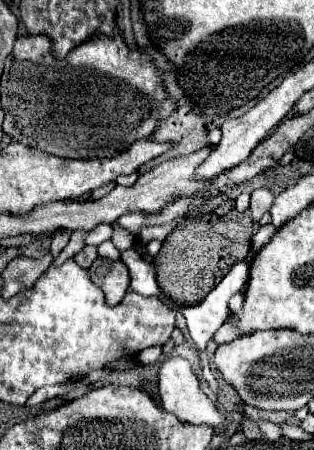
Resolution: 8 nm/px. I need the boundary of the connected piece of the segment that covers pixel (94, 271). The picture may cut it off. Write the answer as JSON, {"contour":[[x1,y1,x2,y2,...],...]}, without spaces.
{"contour":[[97,258,89,268,89,276,105,292,109,306,117,306,129,288,129,268,121,258]]}

